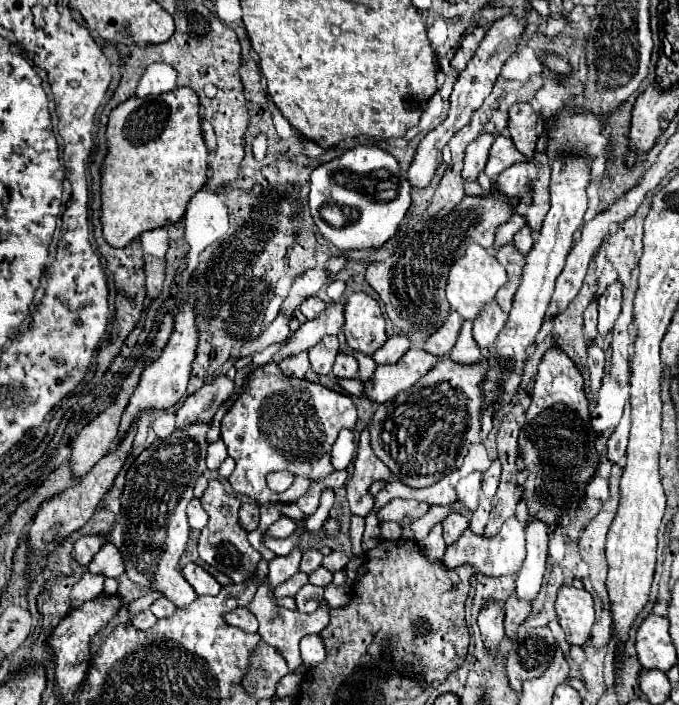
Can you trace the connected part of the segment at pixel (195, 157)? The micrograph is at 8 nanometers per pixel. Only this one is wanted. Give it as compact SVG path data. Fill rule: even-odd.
M191 88L159 96L133 96L119 104L107 126L109 154L103 162L101 222L113 248L125 248L147 230L183 220L189 200L207 184L209 148L201 130L201 102Z

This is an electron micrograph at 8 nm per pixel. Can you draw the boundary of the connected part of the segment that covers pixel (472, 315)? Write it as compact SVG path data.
M471 244L465 252L463 258L459 258L449 272L447 278L447 300L451 304L451 308L463 318L463 320L475 320L479 316L479 312L485 310L485 304L493 302L497 290L507 282L507 272L505 268L497 262L495 254Z

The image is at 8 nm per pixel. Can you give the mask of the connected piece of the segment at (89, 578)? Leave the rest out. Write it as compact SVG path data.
M85 572L81 582L77 582L77 586L73 588L73 600L75 602L85 602L85 600L95 598L97 594L103 592L103 582L105 582L103 574Z

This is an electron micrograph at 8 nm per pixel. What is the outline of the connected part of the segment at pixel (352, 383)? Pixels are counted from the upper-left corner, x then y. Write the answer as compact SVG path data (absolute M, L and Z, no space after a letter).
M353 378L353 380L337 380L337 382L339 382L339 386L343 386L349 394L359 396L359 398L363 398L363 396L365 396L365 392L363 392L363 388L361 388L361 380Z

